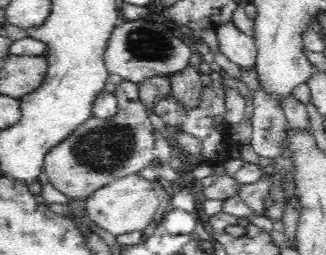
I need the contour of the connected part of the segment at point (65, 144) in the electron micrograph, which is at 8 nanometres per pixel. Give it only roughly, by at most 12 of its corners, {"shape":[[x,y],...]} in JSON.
{"shape":[[131,80],[118,112],[92,115],[46,156],[68,199],[153,161],[154,129]]}

